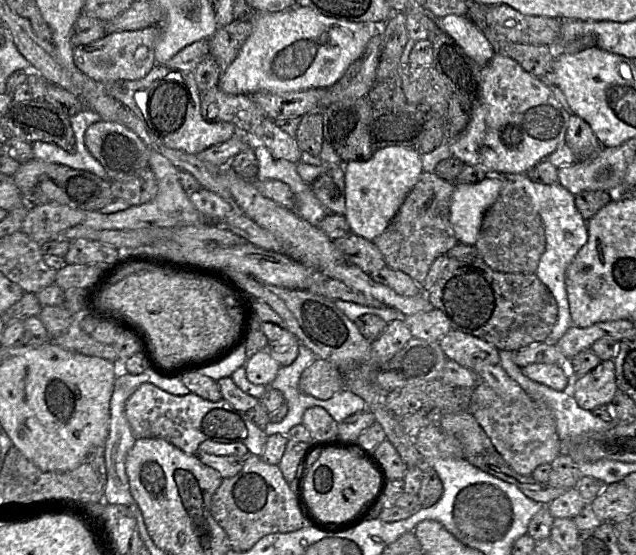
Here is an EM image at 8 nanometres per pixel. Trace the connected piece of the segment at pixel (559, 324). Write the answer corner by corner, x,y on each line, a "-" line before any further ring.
496,172
488,173
488,177
498,178
501,181
510,180
517,186
522,187
529,195
534,208
542,219
546,245
539,260
535,275
550,290
558,305
558,318
556,324
544,341
544,343
548,345
555,345
569,328
576,327
570,316
565,275
567,267
588,240
587,221
584,220
575,205
575,196
559,183
536,183
531,181
526,173
503,174

